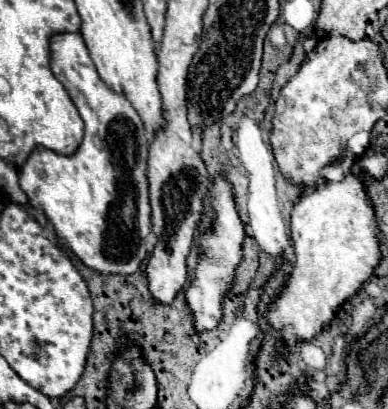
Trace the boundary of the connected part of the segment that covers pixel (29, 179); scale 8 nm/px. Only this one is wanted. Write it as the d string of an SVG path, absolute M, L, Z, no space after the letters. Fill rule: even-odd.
M56 33L50 37L50 69L54 77L64 85L72 103L76 105L84 121L84 137L72 155L62 155L52 149L36 147L20 169L20 187L26 191L34 209L42 209L56 233L66 239L68 247L92 269L100 273L134 273L148 255L150 229L150 203L146 183L146 157L148 157L148 131L132 107L122 95L112 91L98 75L88 49L80 33Z

